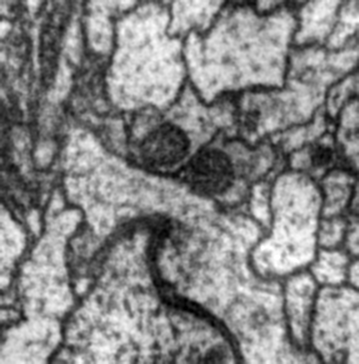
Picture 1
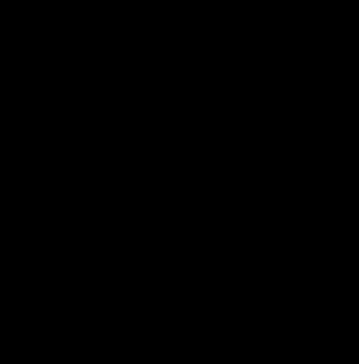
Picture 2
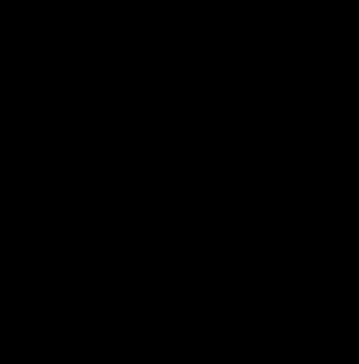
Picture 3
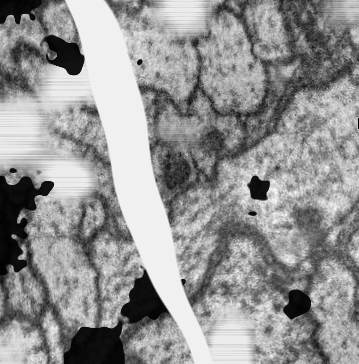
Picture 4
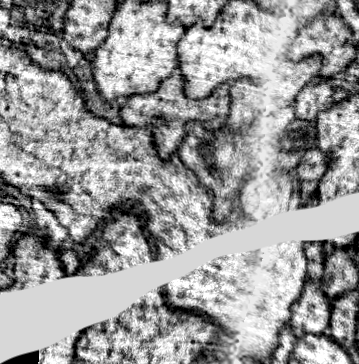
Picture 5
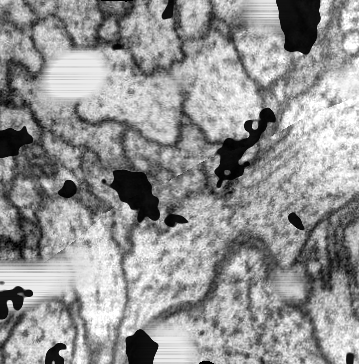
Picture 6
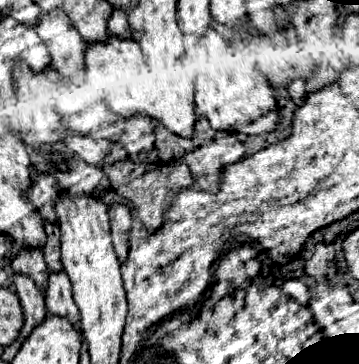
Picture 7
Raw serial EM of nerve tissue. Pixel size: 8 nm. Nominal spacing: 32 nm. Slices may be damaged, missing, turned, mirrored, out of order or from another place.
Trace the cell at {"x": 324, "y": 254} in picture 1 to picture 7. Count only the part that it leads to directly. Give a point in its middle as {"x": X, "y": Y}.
{"x": 59, "y": 297}

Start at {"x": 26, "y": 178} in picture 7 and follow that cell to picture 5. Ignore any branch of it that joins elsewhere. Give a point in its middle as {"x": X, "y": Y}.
{"x": 343, "y": 126}

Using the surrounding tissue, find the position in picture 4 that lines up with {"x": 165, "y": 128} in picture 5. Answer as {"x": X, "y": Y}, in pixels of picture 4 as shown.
{"x": 209, "y": 153}

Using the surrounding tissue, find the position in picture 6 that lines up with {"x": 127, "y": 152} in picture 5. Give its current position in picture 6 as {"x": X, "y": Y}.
{"x": 249, "y": 186}

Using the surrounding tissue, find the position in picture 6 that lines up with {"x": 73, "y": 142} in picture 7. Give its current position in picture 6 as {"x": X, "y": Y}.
{"x": 56, "y": 150}

